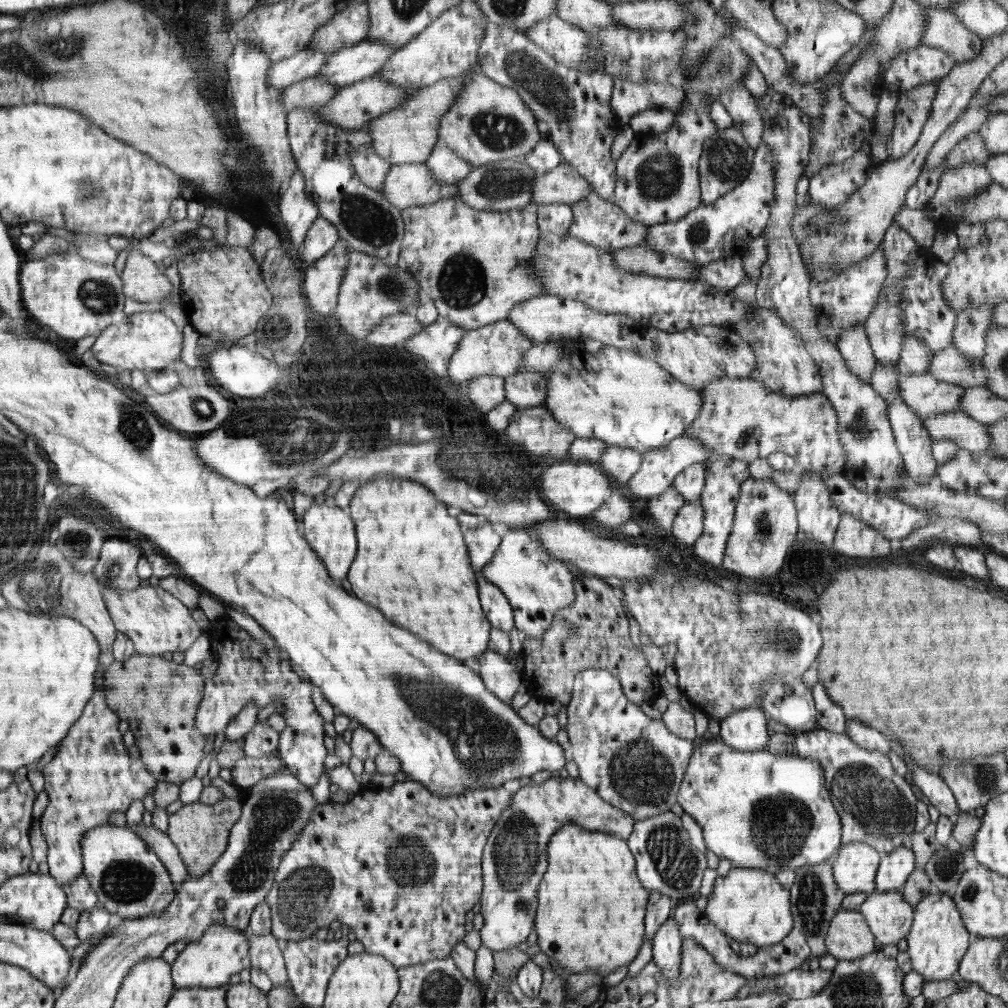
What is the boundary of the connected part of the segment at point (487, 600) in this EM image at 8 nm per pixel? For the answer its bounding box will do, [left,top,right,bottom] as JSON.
[476,572,515,633]

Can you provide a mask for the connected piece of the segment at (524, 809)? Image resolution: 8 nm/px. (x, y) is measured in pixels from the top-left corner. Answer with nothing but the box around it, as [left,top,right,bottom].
[479,775,635,953]

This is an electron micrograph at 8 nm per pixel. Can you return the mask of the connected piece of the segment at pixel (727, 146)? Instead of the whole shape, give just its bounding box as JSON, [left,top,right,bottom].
[700,128,752,204]

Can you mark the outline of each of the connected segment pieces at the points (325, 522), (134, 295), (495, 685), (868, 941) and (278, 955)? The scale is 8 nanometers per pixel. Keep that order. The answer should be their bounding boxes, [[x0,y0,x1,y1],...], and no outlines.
[[302,499,358,581],[120,243,172,304],[478,650,522,704],[825,907,879,961],[249,933,289,985]]

